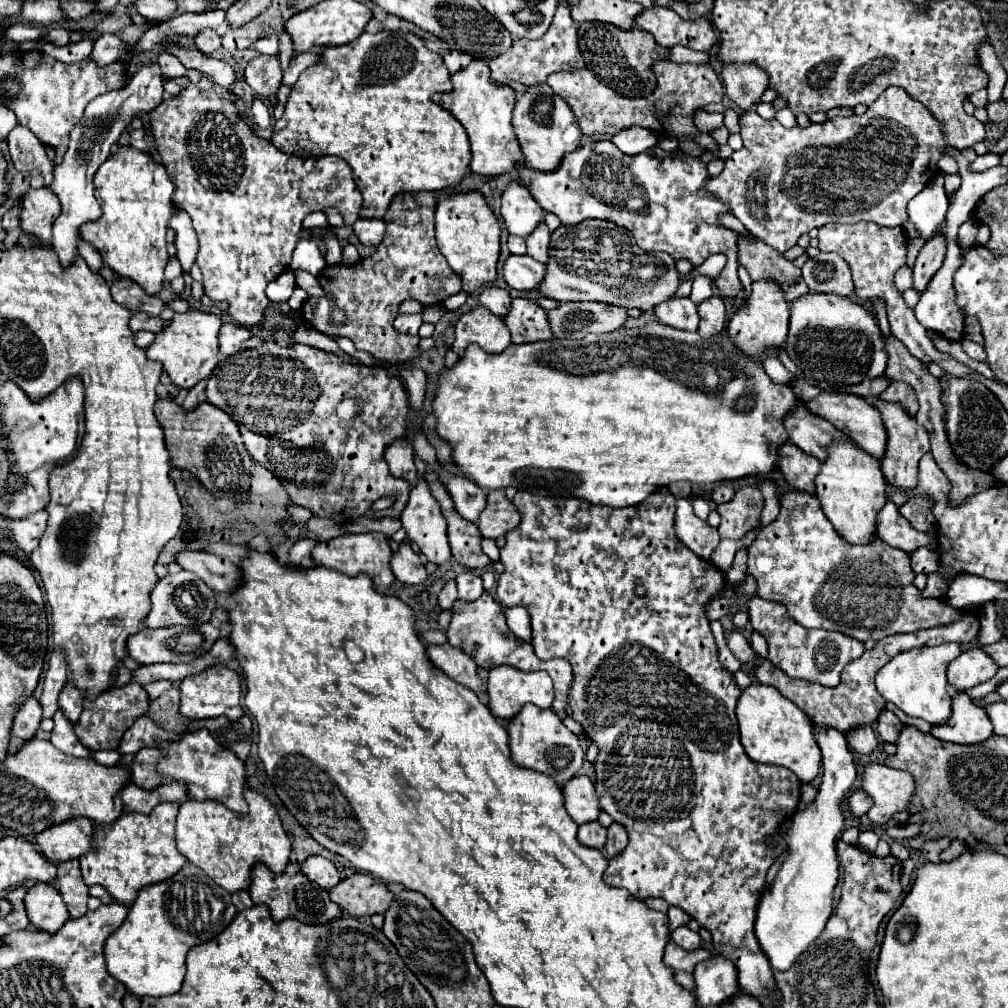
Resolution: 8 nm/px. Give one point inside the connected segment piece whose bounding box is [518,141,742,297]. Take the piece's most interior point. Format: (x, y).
(659, 197)

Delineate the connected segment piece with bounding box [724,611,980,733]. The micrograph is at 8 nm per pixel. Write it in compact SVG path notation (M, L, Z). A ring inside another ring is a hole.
M962 611L960 619L956 619L950 625L940 625L934 629L924 629L924 631L916 631L916 633L906 633L906 635L898 635L898 637L884 637L882 641L876 643L876 647L872 651L864 651L862 657L850 661L846 665L846 669L842 671L842 681L838 687L822 687L818 683L808 683L802 679L792 679L786 673L782 673L782 669L778 669L776 665L770 665L768 659L756 659L756 653L752 651L752 647L748 645L746 637L738 631L726 631L724 639L728 649L732 651L732 655L746 663L746 661L754 661L756 663L756 677L762 685L772 685L776 687L786 699L790 699L792 703L796 703L814 723L814 727L834 727L840 733L846 733L850 729L861 725L872 725L878 717L878 713L884 709L886 701L884 697L878 693L876 685L874 685L874 677L876 673L898 653L906 651L906 649L918 649L918 647L936 647L942 643L958 643L958 645L966 645L970 641L976 639L980 629L980 619L978 613L974 611Z

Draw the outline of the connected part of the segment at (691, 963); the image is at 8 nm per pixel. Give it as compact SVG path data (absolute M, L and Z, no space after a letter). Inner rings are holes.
M674 941L668 943L666 947L666 953L664 953L664 959L666 959L666 965L670 965L674 969L674 977L676 981L686 987L686 989L694 989L694 967L708 959L710 957L710 951L708 949L696 949L696 951L684 951L680 949Z

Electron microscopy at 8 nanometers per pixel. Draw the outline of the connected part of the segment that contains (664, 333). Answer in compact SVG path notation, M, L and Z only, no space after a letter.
M660 321L646 323L638 329L618 329L604 335L586 335L584 339L574 341L538 341L530 345L510 345L500 355L490 355L478 345L470 345L466 355L448 371L444 369L438 393L434 397L434 415L438 421L438 435L454 447L454 459L458 467L466 473L466 477L474 479L476 485L484 489L506 489L516 487L520 491L528 491L532 495L544 497L576 497L586 499L592 505L606 507L632 507L642 503L652 487L668 487L672 481L690 481L692 485L704 487L716 481L734 481L742 477L768 475L778 467L778 449L788 443L788 433L784 429L784 419L798 405L796 395L790 385L772 383L766 375L760 359L752 359L750 355L736 349L730 341L726 341L724 331L714 337L700 337L698 333L678 331Z

